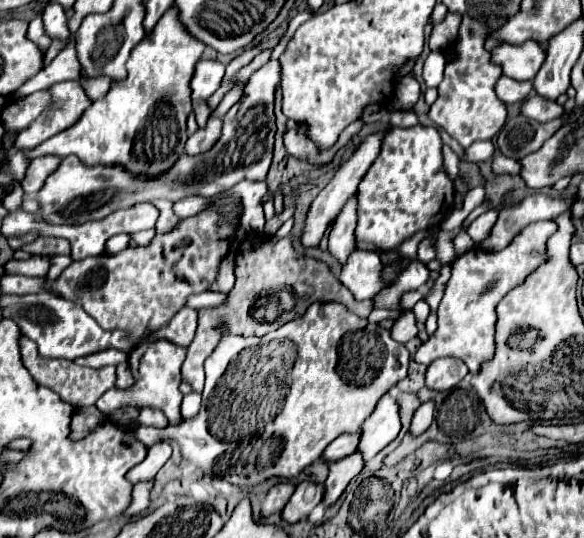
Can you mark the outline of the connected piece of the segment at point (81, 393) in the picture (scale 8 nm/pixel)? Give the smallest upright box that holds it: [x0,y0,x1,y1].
[20,338,116,408]

